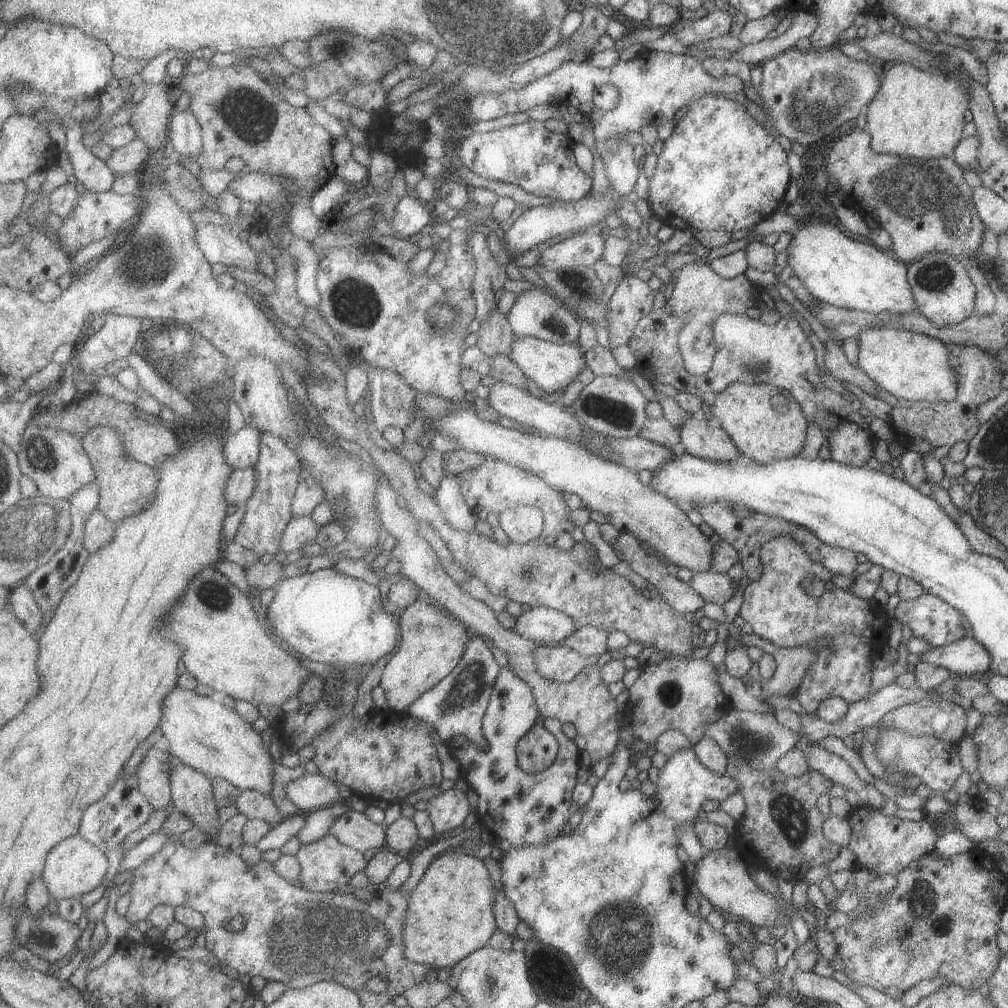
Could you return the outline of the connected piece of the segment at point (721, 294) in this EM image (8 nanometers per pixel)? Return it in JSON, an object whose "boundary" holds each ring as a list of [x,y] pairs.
{"boundary":[[[702,261],[683,265],[672,273],[670,280],[675,286],[665,306],[674,316],[684,320],[677,327],[676,347],[691,375],[706,374],[714,362],[715,338],[712,334],[712,322],[720,314],[730,312],[744,315],[748,308],[756,306],[757,286],[745,273],[727,279],[716,274],[710,265]]]}

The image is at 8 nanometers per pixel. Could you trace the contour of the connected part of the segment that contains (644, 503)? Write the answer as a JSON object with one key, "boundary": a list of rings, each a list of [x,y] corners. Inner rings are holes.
{"boundary":[[[471,408],[450,412],[446,418],[426,418],[426,424],[434,424],[438,432],[446,432],[446,436],[458,440],[468,453],[478,452],[492,459],[512,462],[538,473],[557,489],[578,494],[582,506],[608,516],[609,522],[619,532],[631,532],[640,542],[652,546],[672,564],[689,568],[694,573],[710,571],[714,548],[711,540],[688,519],[685,508],[652,490],[650,485],[642,484],[639,473],[628,470],[626,466],[592,454],[570,440],[526,434],[521,430],[500,426],[492,422],[492,418],[480,416]]]}

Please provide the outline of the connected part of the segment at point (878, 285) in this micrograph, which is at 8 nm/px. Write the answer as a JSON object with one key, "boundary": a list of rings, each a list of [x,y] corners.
{"boundary":[[[812,215],[804,219],[804,224],[796,234],[792,234],[788,252],[788,266],[794,270],[794,274],[802,280],[804,288],[816,298],[826,304],[834,305],[858,312],[870,312],[880,314],[889,312],[895,314],[910,314],[912,310],[918,310],[914,295],[907,279],[907,265],[899,261],[892,251],[881,249],[874,243],[865,243],[852,240],[842,232],[835,224],[825,216]]]}

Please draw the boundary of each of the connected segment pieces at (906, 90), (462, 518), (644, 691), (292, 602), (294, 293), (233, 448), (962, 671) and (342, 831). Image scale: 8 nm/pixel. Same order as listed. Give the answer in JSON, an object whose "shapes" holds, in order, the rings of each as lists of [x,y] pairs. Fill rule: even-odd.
{"shapes":[[[[897,62],[887,65],[884,71],[884,80],[881,80],[880,90],[876,92],[874,100],[865,109],[866,129],[871,136],[871,147],[876,154],[892,154],[900,158],[916,158],[916,160],[930,160],[942,158],[958,145],[962,140],[962,130],[966,120],[964,114],[968,110],[970,96],[966,94],[964,86],[958,84],[954,78],[946,74],[932,71],[923,71],[907,62]]],[[[447,470],[445,473],[444,482],[442,482],[436,498],[442,506],[442,510],[444,510],[450,526],[454,526],[456,530],[462,530],[462,532],[464,530],[474,532],[474,530],[477,530],[481,519],[462,494],[460,473],[453,474]]],[[[666,657],[659,663],[644,665],[638,680],[628,688],[630,697],[626,704],[626,716],[634,726],[636,737],[652,747],[658,736],[668,730],[680,730],[694,745],[702,740],[706,724],[714,724],[724,716],[727,696],[720,686],[719,676],[716,666],[708,658],[682,660]]],[[[328,568],[326,570],[322,569],[313,573],[286,578],[276,587],[276,591],[276,596],[273,602],[269,605],[270,620],[276,627],[275,630],[279,633],[280,639],[290,649],[293,648],[296,651],[299,651],[313,661],[334,665],[335,667],[354,666],[354,664],[362,664],[366,667],[368,664],[376,664],[376,662],[380,662],[384,656],[392,654],[392,652],[398,648],[398,644],[400,644],[400,634],[403,634],[402,612],[401,618],[398,618],[398,616],[392,614],[392,612],[388,612],[388,610],[386,610],[386,600],[384,600],[384,594],[382,594],[380,586],[370,584],[370,581],[354,578],[354,576],[344,574],[344,572],[340,572],[338,569]]],[[[280,248],[278,255],[274,258],[277,269],[275,286],[277,289],[270,295],[270,302],[276,310],[276,314],[288,322],[290,326],[304,328],[307,331],[312,329],[304,324],[304,318],[314,306],[308,306],[302,302],[298,294],[299,276],[296,270],[295,255],[289,249]]],[[[247,425],[237,434],[226,438],[226,458],[235,470],[258,466],[262,460],[262,432],[262,429]]],[[[973,636],[958,640],[958,642],[953,642],[948,646],[931,647],[926,654],[920,654],[919,657],[922,662],[929,662],[934,666],[947,668],[954,677],[962,678],[972,675],[982,676],[990,669],[990,664],[992,664],[992,656],[988,654],[988,650]]],[[[352,809],[332,826],[331,834],[352,848],[368,852],[370,848],[383,850],[388,847],[387,828],[386,824],[372,822],[364,811]]]]}

